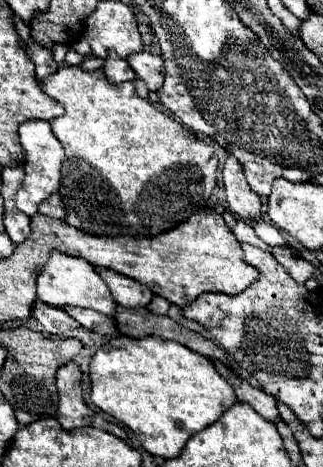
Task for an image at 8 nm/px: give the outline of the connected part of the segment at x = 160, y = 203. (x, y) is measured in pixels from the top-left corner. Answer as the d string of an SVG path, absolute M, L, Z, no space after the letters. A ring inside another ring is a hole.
M62 66L42 80L42 90L66 110L64 116L50 120L50 126L66 150L60 196L68 224L96 236L156 236L178 226L198 208L206 206L206 200L216 186L218 158L214 146L200 140L170 114L158 110L148 100L142 100L132 82L112 84L104 78L104 70Z

